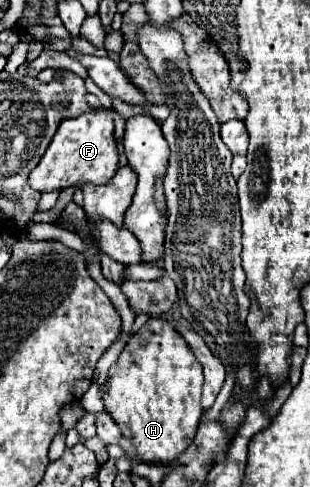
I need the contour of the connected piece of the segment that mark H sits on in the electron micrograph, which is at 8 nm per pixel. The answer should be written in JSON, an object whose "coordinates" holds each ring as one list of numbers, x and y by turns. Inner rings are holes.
{"coordinates":[[151,317,135,335,131,335,125,351,121,351,117,359,117,365,109,369,109,381,103,387,103,401,105,409,119,425,123,437,133,441,137,453,145,461,169,463,189,447,197,433,197,425,201,419,201,387,203,367,185,343,185,339,181,339,181,335,177,335,177,331,165,319]]}

